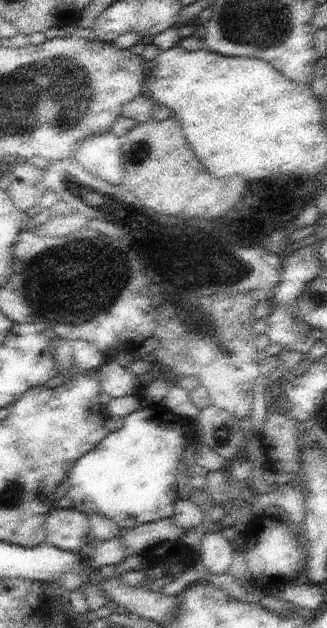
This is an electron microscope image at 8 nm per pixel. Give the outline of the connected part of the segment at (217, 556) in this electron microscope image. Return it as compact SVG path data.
M211 531L202 538L202 547L199 549L199 563L208 572L213 574L227 573L235 554L234 544L221 531Z

